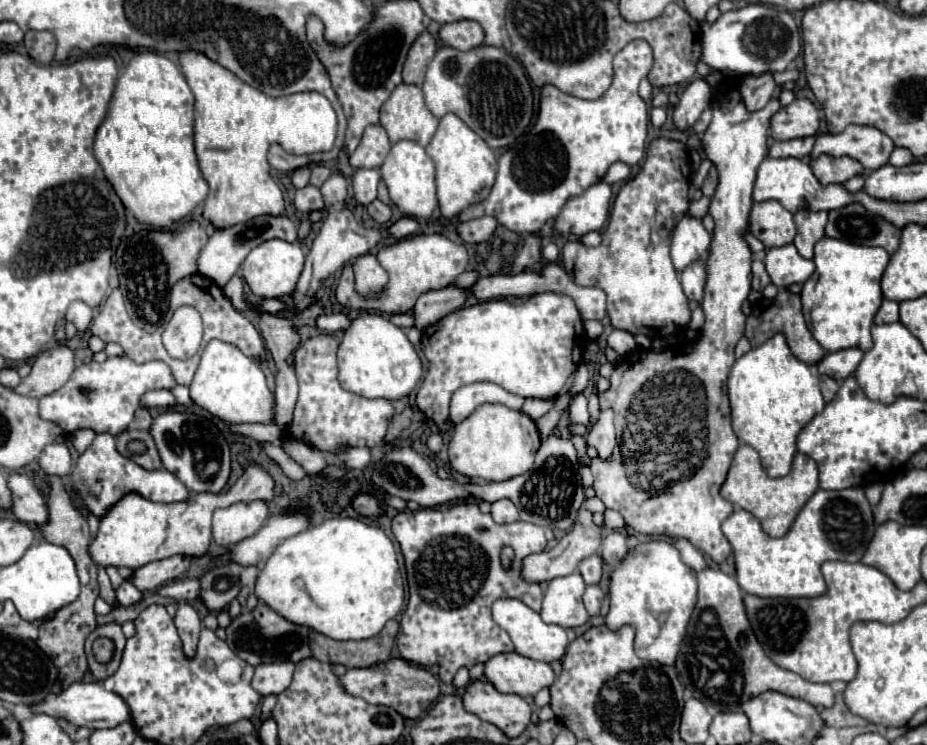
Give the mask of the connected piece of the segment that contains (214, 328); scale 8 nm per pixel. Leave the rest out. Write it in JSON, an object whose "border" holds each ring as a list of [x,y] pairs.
{"border":[[[193,274],[193,276],[187,276],[187,278],[179,280],[173,286],[173,290],[171,290],[171,312],[177,310],[179,306],[193,306],[193,308],[199,310],[199,314],[203,318],[203,328],[205,328],[201,350],[207,346],[209,340],[217,338],[217,340],[223,340],[223,342],[229,342],[229,344],[239,346],[239,350],[245,356],[251,356],[257,362],[265,362],[267,348],[263,344],[261,334],[257,332],[257,328],[253,326],[253,322],[249,322],[245,318],[243,312],[239,312],[237,308],[233,308],[231,300],[223,294],[223,290],[213,280],[209,280],[209,278],[201,276],[201,274]]]}

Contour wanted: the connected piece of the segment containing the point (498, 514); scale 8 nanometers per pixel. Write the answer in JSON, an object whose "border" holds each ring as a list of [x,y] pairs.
{"border":[[[507,498],[503,500],[497,500],[491,504],[491,516],[497,524],[507,524],[507,522],[515,522],[519,520],[519,512],[515,508],[515,504]]]}

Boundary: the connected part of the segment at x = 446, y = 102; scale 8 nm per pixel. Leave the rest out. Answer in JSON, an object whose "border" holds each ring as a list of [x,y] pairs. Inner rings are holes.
{"border":[[[451,46],[439,48],[427,66],[425,104],[437,120],[447,112],[457,114],[491,148],[511,146],[533,118],[533,94],[523,66],[507,50],[493,46],[479,46],[469,52]]]}

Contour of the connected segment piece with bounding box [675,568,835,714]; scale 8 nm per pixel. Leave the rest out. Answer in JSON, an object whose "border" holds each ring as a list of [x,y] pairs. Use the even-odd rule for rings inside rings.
{"border":[[[705,568],[697,572],[697,580],[699,600],[675,662],[681,682],[693,694],[693,698],[703,702],[711,714],[741,710],[749,698],[767,690],[807,700],[813,706],[833,706],[835,694],[829,684],[809,682],[791,670],[775,666],[767,658],[749,626],[743,592],[733,576],[721,572],[719,568]]]}

